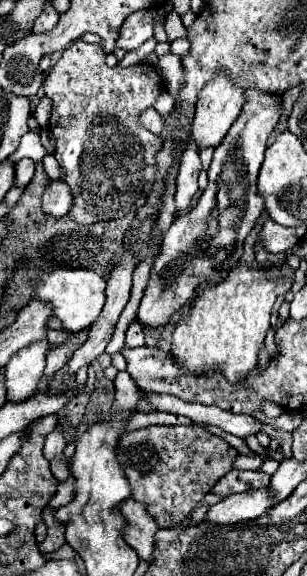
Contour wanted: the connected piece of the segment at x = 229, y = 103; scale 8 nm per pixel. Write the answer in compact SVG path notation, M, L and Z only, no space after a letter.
M218 72L218 76L214 76L214 80L210 80L202 88L198 102L196 102L196 116L192 122L192 138L198 146L198 152L206 148L216 148L222 142L228 128L238 118L242 104L244 104L244 90L234 86L234 82L224 72Z

